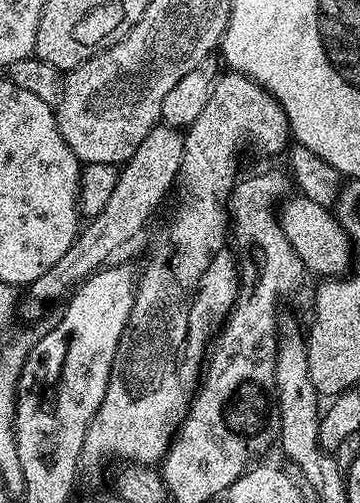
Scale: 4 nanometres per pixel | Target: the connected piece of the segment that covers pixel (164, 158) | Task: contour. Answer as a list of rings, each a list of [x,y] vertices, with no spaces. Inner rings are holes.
[[[163,123],[150,129],[141,147],[129,158],[119,172],[117,187],[113,196],[105,203],[104,209],[89,223],[80,228],[79,236],[41,279],[26,286],[27,298],[21,301],[21,317],[35,321],[50,305],[62,302],[76,287],[83,284],[92,273],[104,268],[112,260],[111,256],[122,245],[127,245],[146,225],[157,205],[166,195],[170,185],[176,182],[184,157],[183,133]],[[108,260],[108,261],[107,261]],[[64,296],[64,297],[63,297]],[[63,297],[63,298],[62,298]]]

